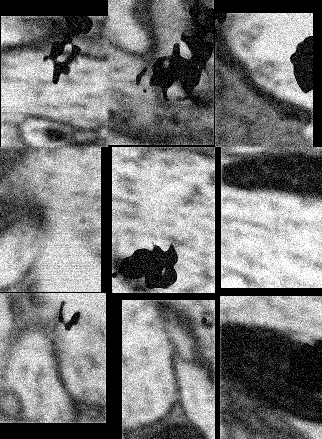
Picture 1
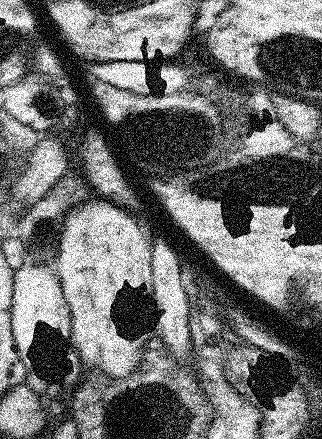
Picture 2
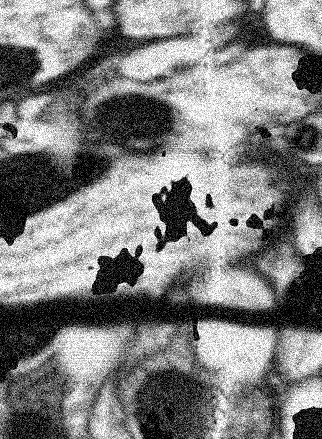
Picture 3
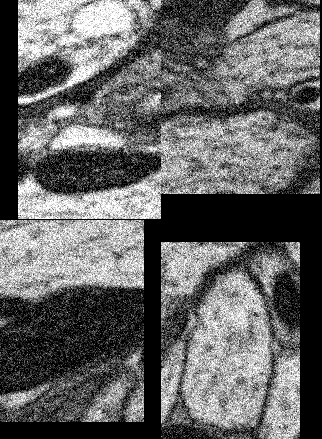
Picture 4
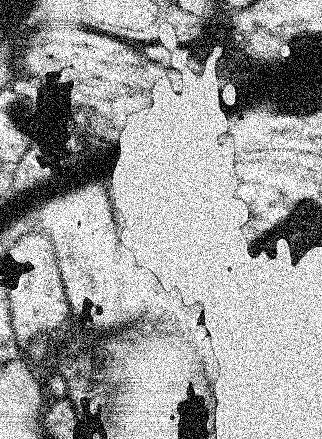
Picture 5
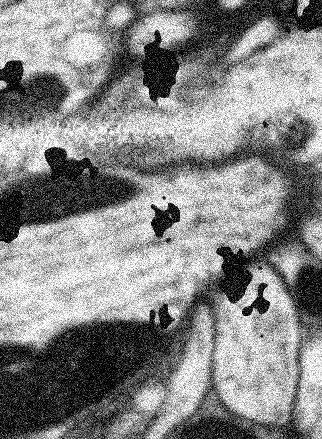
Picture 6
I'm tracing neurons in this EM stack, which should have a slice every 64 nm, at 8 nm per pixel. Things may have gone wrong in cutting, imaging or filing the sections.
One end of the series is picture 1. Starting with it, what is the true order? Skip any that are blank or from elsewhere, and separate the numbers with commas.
1, 4, 6, 3, 2, 5

